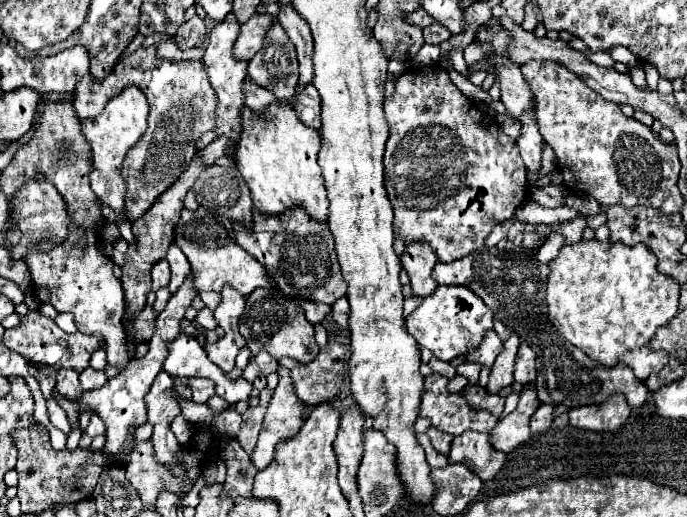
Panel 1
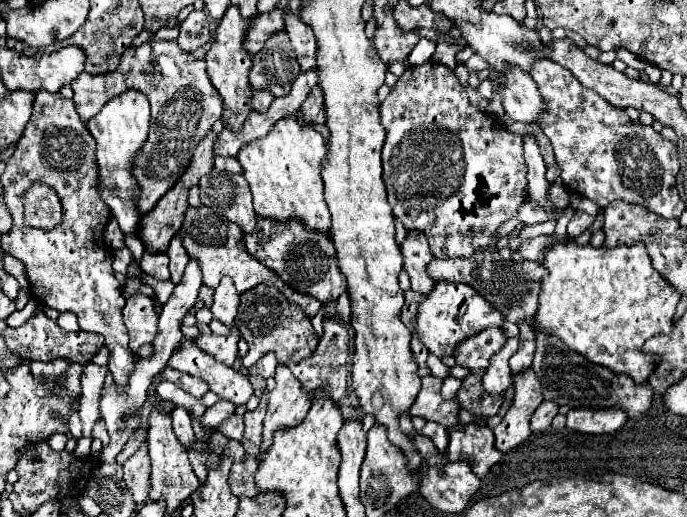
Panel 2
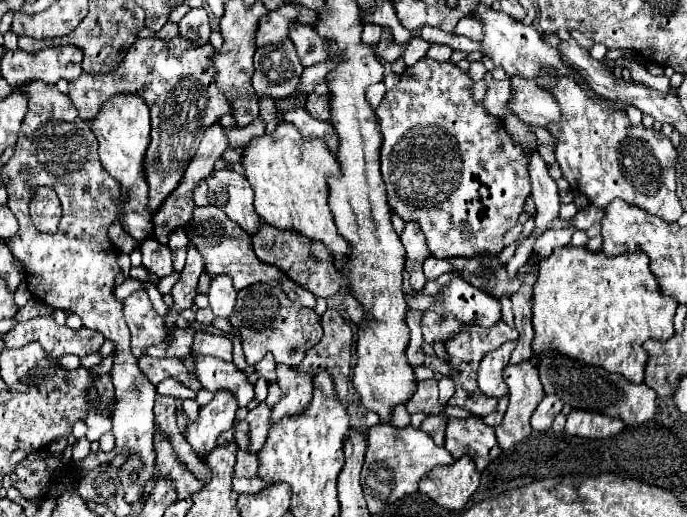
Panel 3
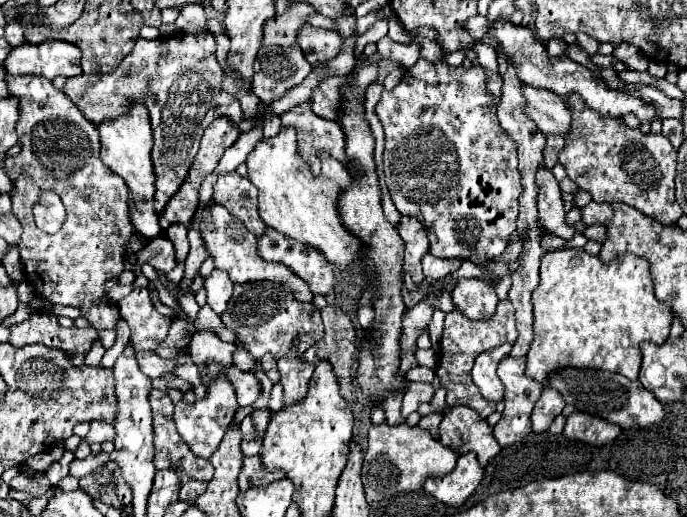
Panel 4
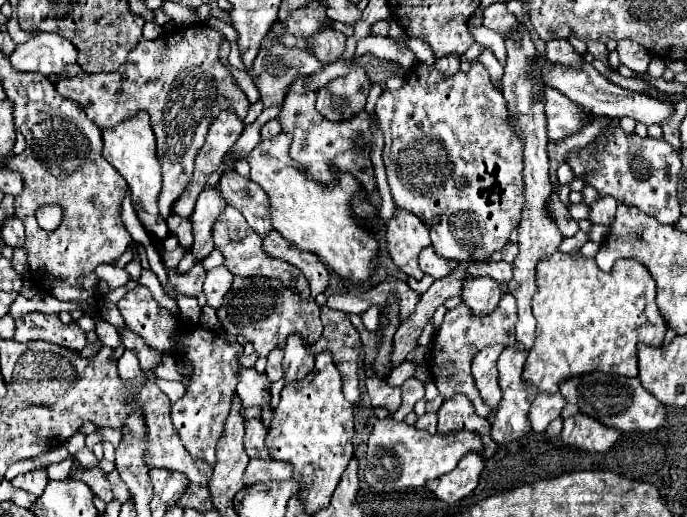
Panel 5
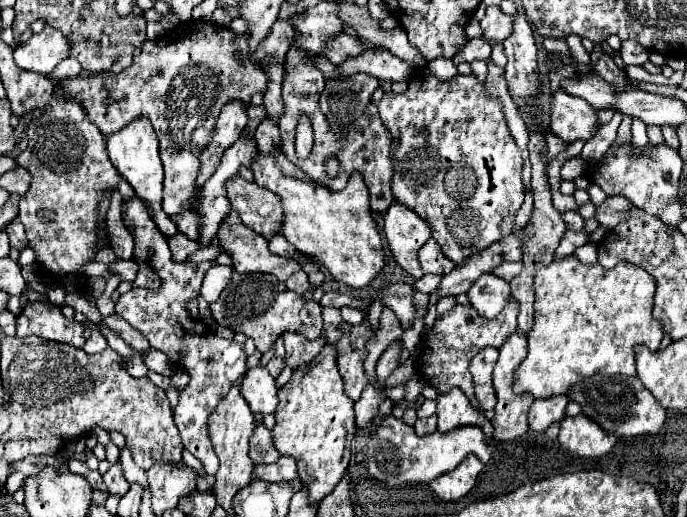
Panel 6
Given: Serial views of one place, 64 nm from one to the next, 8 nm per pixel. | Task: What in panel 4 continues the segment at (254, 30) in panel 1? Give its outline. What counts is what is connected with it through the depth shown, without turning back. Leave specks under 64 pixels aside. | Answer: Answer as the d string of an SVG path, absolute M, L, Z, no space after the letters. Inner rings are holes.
M306 2L292 4L290 10L286 10L280 16L274 16L264 26L264 40L266 46L290 46L298 44L298 30L308 24L308 18L316 14L314 6Z

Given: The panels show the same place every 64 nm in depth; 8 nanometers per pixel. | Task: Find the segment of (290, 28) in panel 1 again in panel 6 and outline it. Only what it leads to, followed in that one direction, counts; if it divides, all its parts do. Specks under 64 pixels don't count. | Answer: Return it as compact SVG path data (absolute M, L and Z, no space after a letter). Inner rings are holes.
M340 34L334 40L328 42L324 56L332 62L332 64L342 64L344 60L348 60L350 56L360 56L364 54L368 48L364 46L364 42L356 36L350 34Z

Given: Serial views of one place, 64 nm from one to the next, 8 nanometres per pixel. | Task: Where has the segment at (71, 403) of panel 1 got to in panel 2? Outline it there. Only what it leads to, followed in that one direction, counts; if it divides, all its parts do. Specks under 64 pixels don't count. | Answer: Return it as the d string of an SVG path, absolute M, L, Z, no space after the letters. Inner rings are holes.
M74 408L70 410L69 431L75 439L79 439L82 434L82 423L78 411Z

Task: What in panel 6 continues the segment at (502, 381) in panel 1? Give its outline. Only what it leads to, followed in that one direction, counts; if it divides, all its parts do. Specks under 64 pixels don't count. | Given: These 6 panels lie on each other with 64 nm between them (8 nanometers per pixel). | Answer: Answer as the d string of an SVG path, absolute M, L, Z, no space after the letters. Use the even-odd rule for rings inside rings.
M482 348L482 352L470 362L470 374L474 378L474 394L480 410L492 410L496 404L496 394L492 388L492 368L496 364L498 350Z

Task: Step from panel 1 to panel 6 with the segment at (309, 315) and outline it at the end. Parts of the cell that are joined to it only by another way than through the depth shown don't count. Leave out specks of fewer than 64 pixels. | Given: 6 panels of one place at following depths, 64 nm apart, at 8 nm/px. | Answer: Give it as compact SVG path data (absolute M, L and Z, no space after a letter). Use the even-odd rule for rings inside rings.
M232 210L228 214L228 218L220 224L218 240L224 246L224 252L230 254L232 266L238 272L268 272L268 274L274 274L280 282L286 284L286 288L290 288L292 292L298 292L298 294L304 294L310 288L308 276L304 276L304 270L300 268L300 264L296 260L288 260L284 256L276 256L276 254L268 252L268 240L262 238L260 234L252 232L252 228L244 226L240 216L236 216L236 210Z

